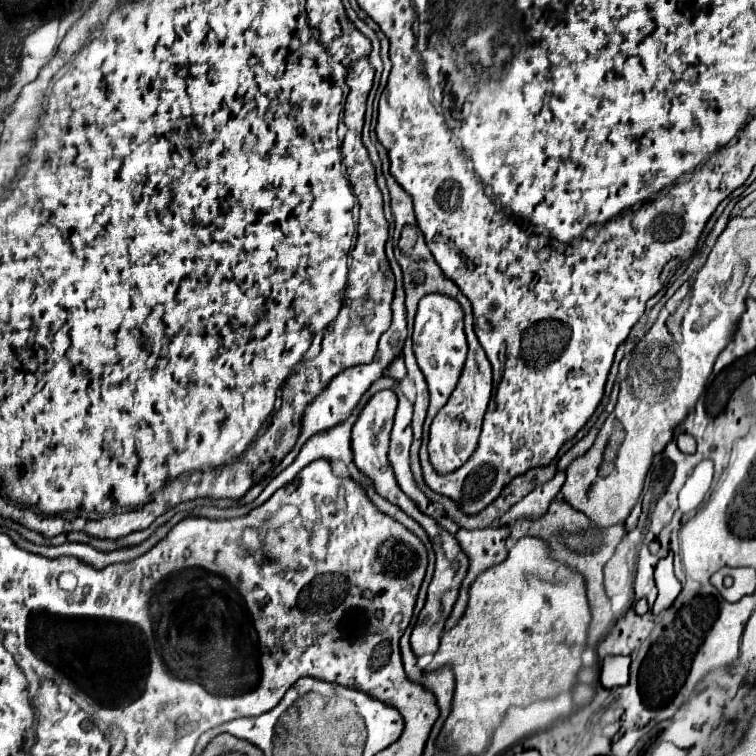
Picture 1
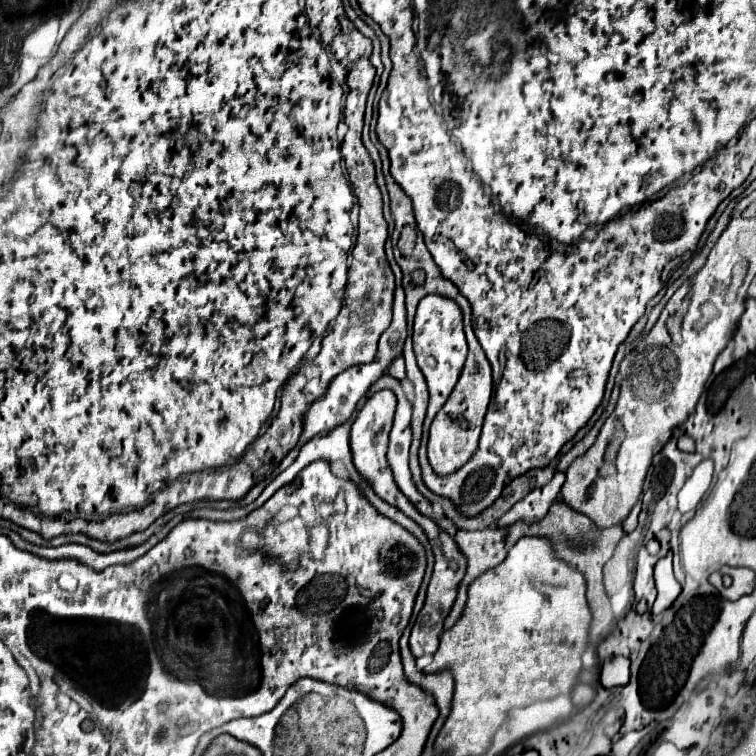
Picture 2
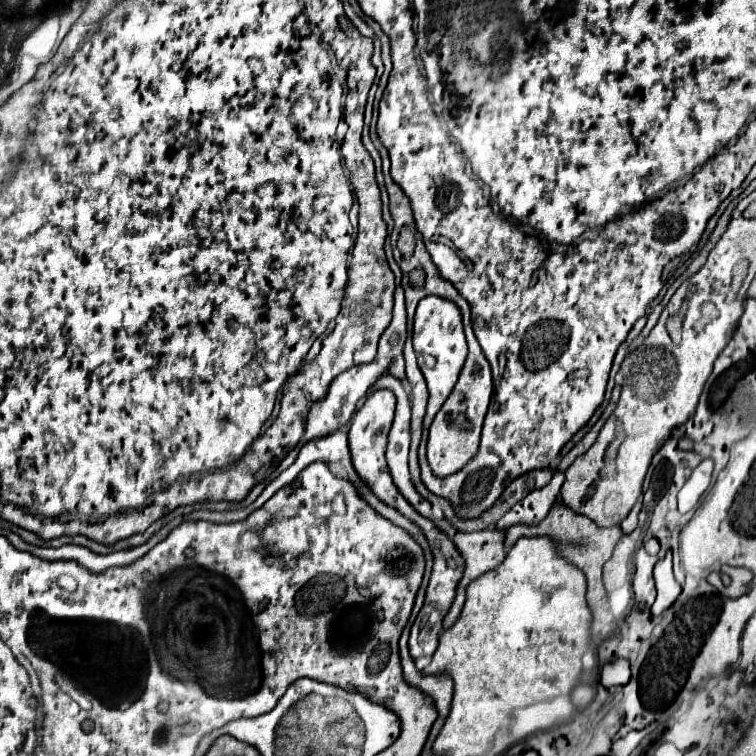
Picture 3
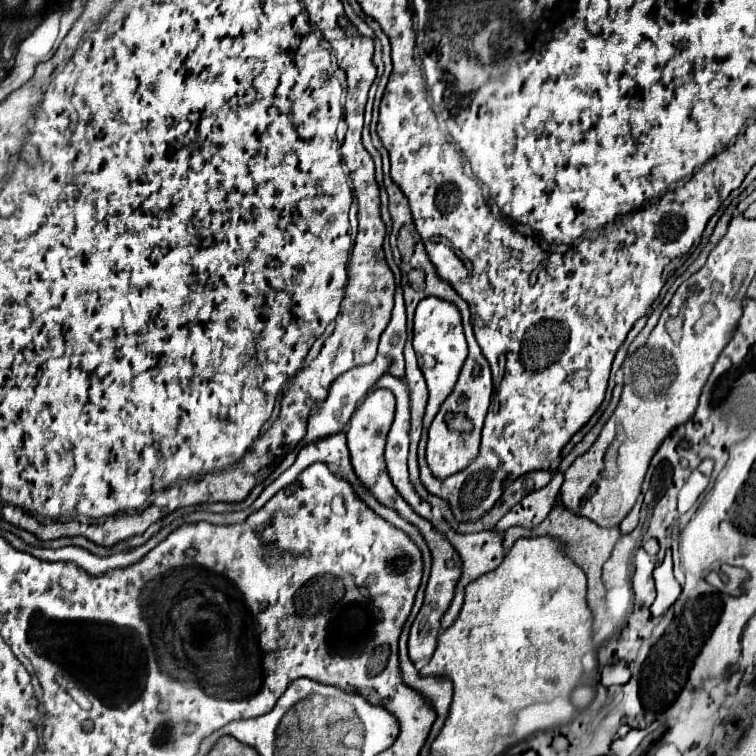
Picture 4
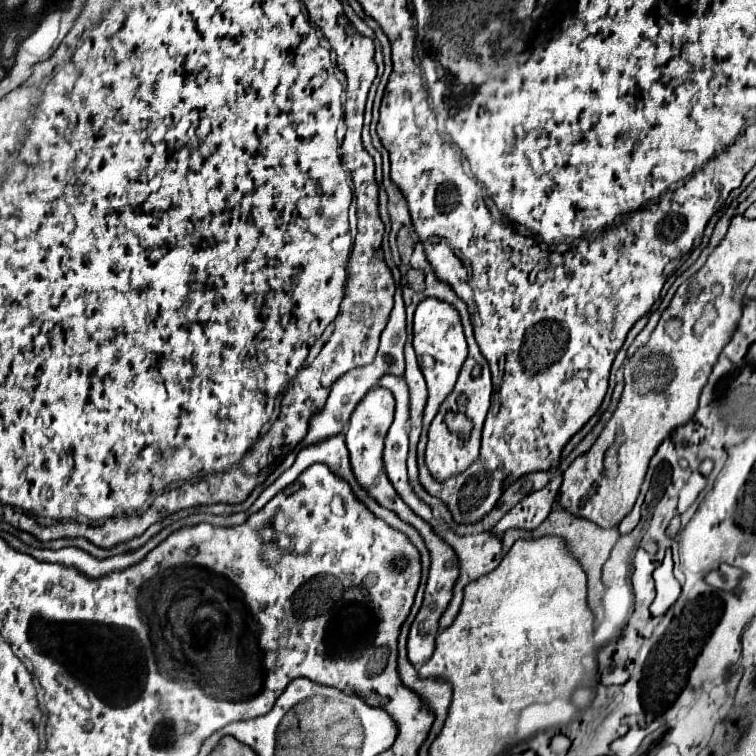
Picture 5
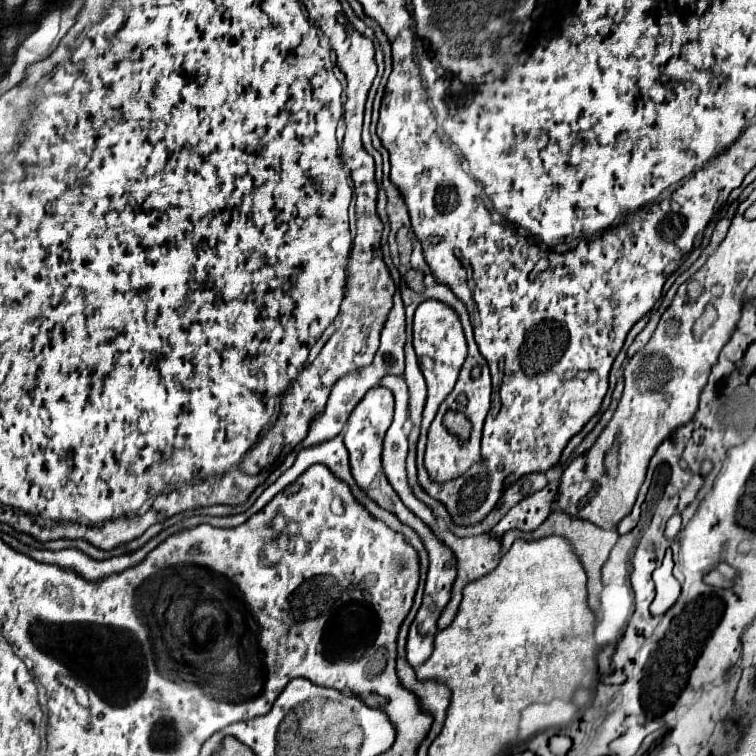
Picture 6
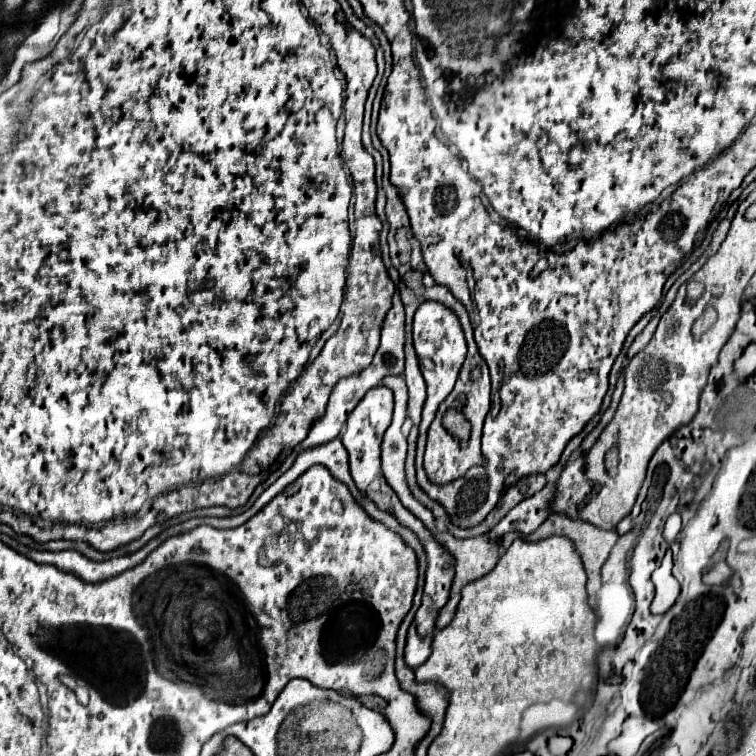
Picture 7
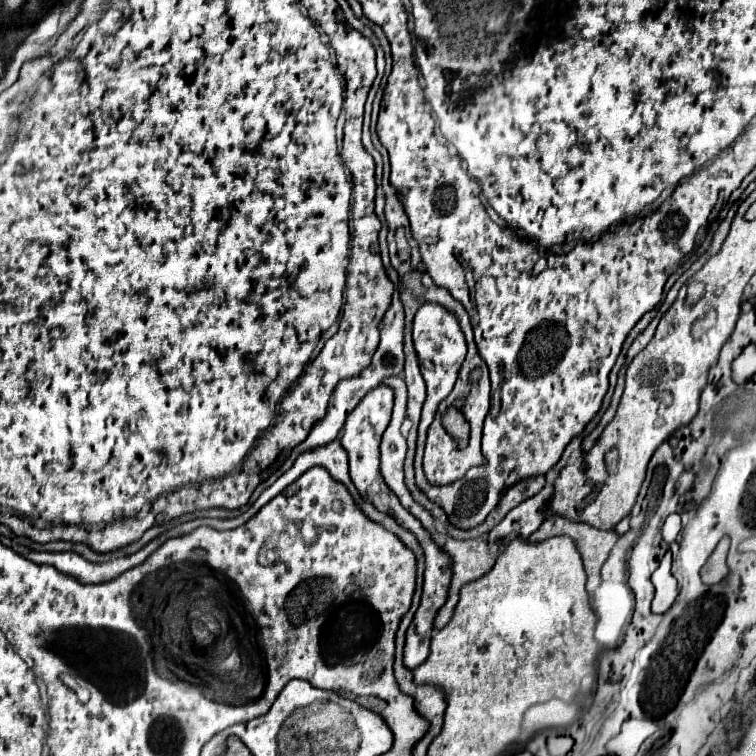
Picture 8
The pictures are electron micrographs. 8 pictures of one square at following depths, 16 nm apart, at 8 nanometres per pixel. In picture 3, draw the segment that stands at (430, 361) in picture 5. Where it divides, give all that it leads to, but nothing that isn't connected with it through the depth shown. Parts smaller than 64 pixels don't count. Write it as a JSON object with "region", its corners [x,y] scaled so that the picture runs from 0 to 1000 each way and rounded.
{"region":[[[582,392],[558,394],[553,402],[553,410],[550,410],[550,421],[548,421],[545,450],[548,450],[548,466],[553,474],[553,484],[561,495],[561,500],[566,505],[566,516],[569,516],[566,540],[574,537],[582,542],[601,513],[598,503],[593,503],[593,492],[582,492],[582,487],[611,487],[616,468],[619,468],[616,444],[611,437],[608,407],[598,397],[590,397]]]}

